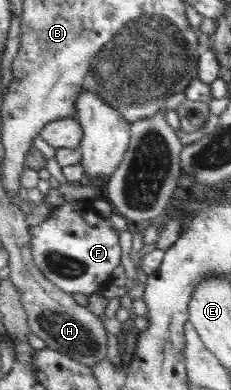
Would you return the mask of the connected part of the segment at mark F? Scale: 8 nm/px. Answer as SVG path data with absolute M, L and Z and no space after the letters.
M74 200L56 207L50 215L37 226L29 229L30 247L32 257L37 268L43 276L50 280L56 287L59 287L67 294L80 294L90 296L94 293L101 293L112 280L111 273L120 264L121 246L119 235L109 226L105 218L99 216L91 203L86 200Z

